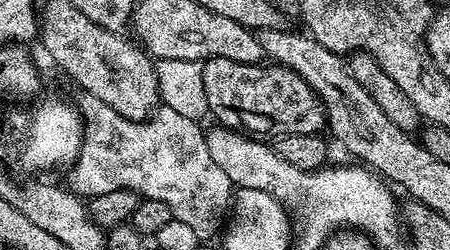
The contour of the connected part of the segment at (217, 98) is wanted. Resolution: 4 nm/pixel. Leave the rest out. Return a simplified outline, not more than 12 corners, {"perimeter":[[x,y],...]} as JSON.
{"perimeter":[[209,58],[208,113],[258,140],[326,129],[305,80],[280,64]]}

